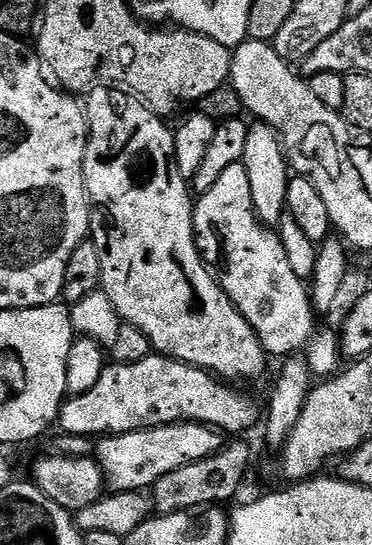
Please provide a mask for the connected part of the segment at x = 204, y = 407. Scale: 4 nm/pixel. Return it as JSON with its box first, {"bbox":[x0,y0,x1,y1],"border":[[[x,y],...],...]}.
{"bbox":[58,355,262,439],"border":[[[153,355],[142,359],[142,363],[122,363],[121,365],[115,363],[105,364],[101,377],[98,383],[94,383],[94,387],[90,387],[90,391],[86,391],[86,395],[78,395],[77,397],[69,396],[64,404],[60,406],[60,416],[58,418],[58,429],[61,434],[70,437],[86,437],[89,439],[99,439],[105,435],[113,433],[129,433],[130,431],[138,431],[139,429],[153,429],[154,427],[162,427],[163,425],[173,425],[179,421],[193,421],[194,423],[202,423],[203,425],[213,425],[216,429],[223,431],[228,435],[244,435],[247,429],[252,429],[262,417],[262,409],[256,406],[256,401],[252,397],[247,397],[243,393],[243,388],[233,387],[229,382],[200,369],[196,365],[187,365],[181,361],[175,361],[172,357],[161,357]]]}

